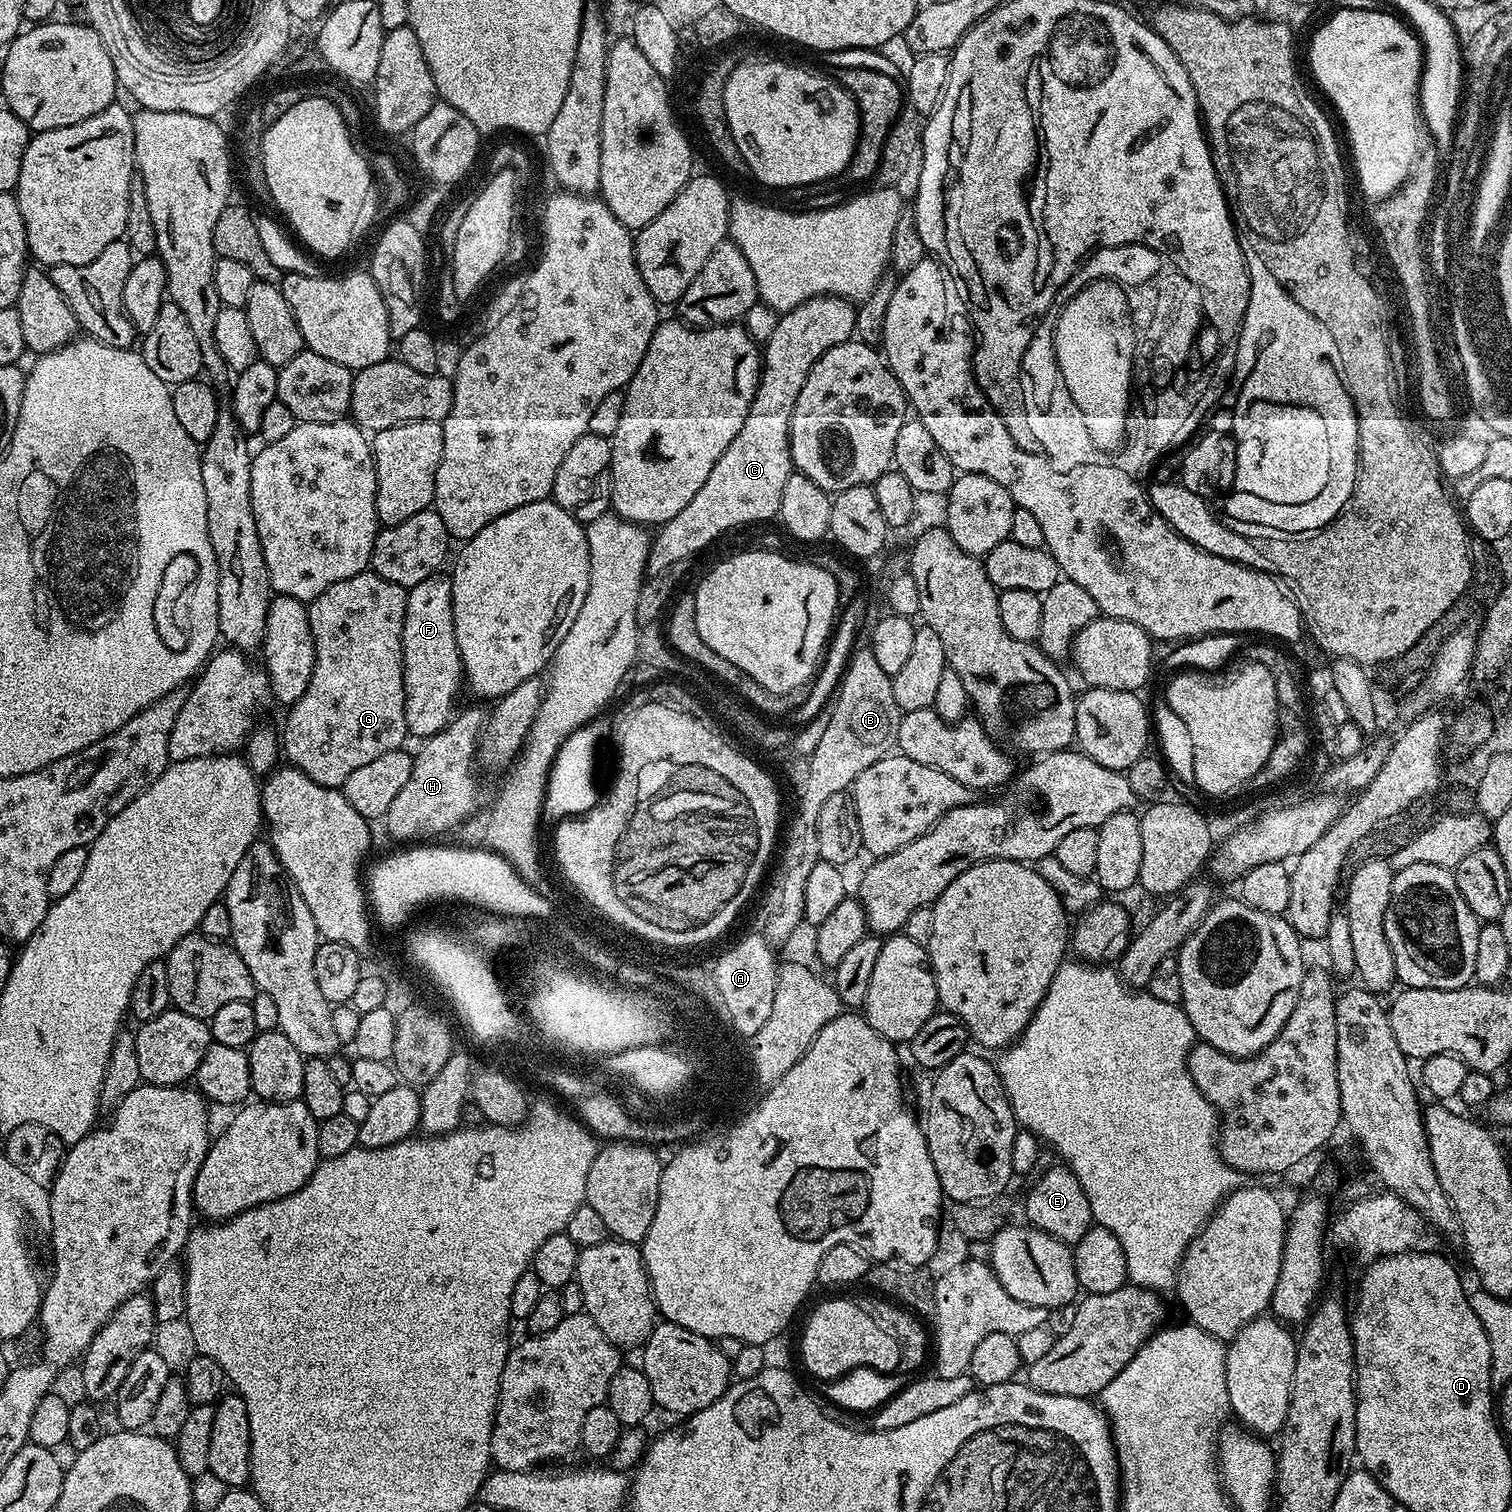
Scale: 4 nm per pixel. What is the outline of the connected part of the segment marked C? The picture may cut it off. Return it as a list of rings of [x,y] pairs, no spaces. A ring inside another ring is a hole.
[[[832,295],[812,296],[797,308],[792,308],[779,317],[774,332],[762,348],[760,381],[754,394],[754,402],[746,414],[746,422],[742,422],[742,430],[738,430],[734,442],[726,446],[726,454],[714,462],[714,470],[710,470],[710,478],[702,482],[702,490],[690,498],[688,505],[674,518],[659,525],[657,534],[652,540],[652,549],[648,555],[648,576],[657,576],[668,566],[686,558],[695,557],[695,552],[712,544],[723,532],[736,528],[739,524],[752,524],[755,520],[768,520],[777,515],[782,502],[782,490],[786,490],[786,482],[794,471],[792,451],[790,450],[790,422],[794,414],[794,402],[798,402],[798,394],[802,394],[802,386],[806,386],[806,378],[818,362],[818,358],[838,344],[853,339],[856,331],[856,309],[853,301]]]

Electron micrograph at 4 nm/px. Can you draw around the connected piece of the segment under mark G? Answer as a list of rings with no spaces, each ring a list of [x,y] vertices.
[[[365,570],[354,578],[334,582],[307,605],[308,625],[314,642],[314,674],[306,694],[287,709],[288,721],[282,728],[282,752],[295,767],[301,768],[314,782],[327,788],[340,788],[366,762],[374,762],[395,748],[403,749],[409,739],[404,705],[404,659],[402,630],[406,618],[406,589],[386,582],[378,573]]]

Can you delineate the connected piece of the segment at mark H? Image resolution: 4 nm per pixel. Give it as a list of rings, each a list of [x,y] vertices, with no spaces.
[[[468,708],[462,712],[453,715],[450,723],[441,732],[427,737],[421,743],[424,745],[421,746],[420,753],[415,753],[410,770],[410,782],[402,786],[394,802],[390,802],[390,810],[382,818],[382,824],[388,827],[388,832],[394,839],[406,840],[402,842],[420,842],[425,838],[434,838],[438,832],[448,832],[455,824],[460,824],[467,816],[475,814],[476,807],[480,804],[480,788],[476,785],[477,769],[474,767],[474,761],[478,737],[484,727],[486,716],[483,711],[480,713],[476,708]]]

